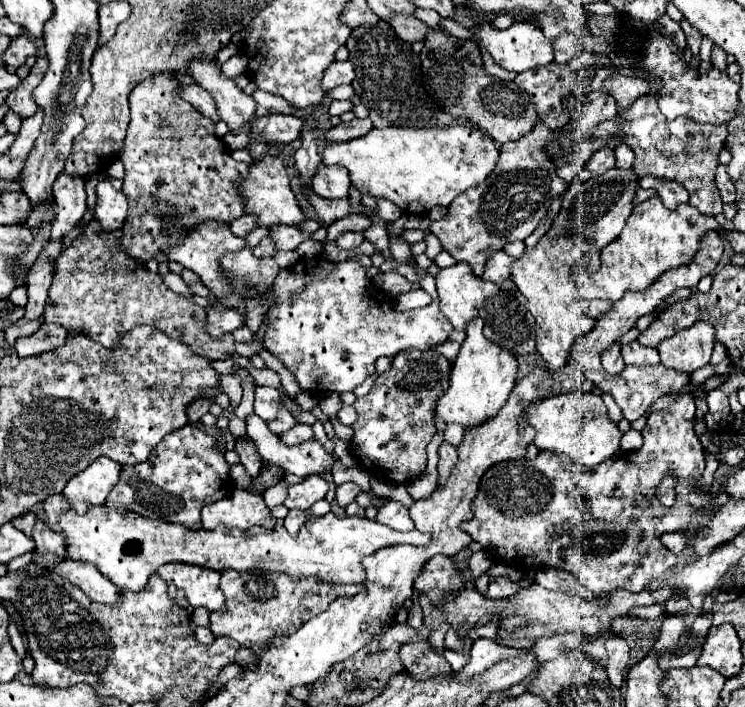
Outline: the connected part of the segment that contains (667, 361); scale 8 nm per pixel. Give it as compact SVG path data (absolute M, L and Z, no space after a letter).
M699 321L659 345L661 363L669 369L685 371L691 375L693 371L709 363L713 343L713 327L709 327L709 323Z

